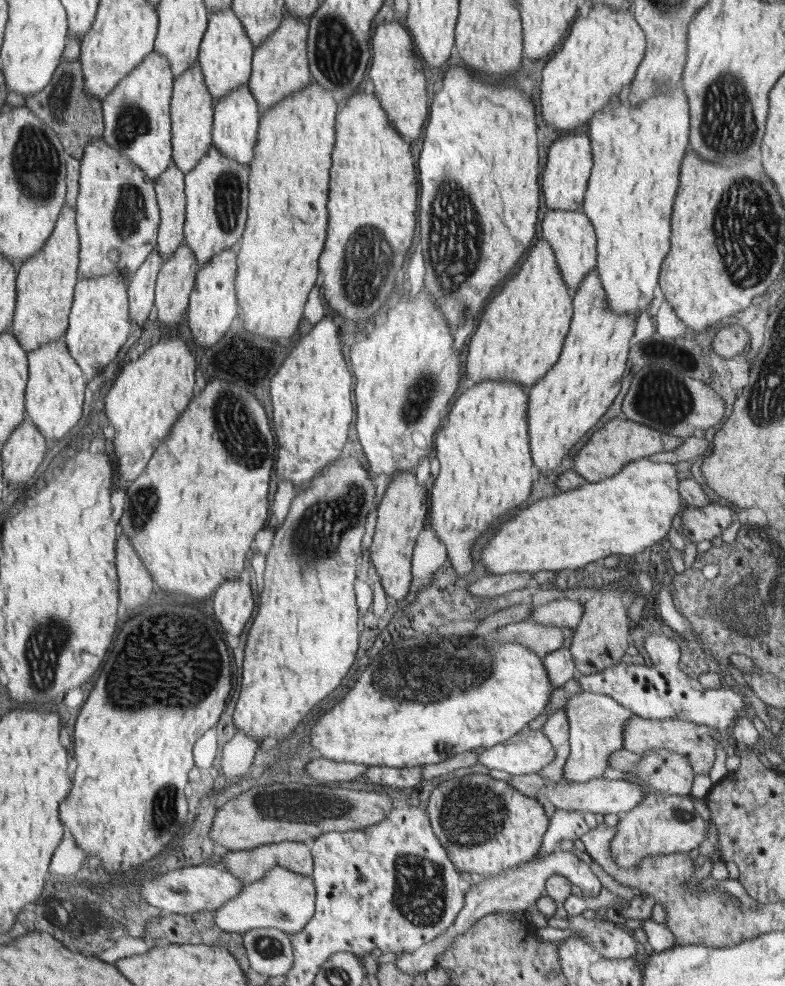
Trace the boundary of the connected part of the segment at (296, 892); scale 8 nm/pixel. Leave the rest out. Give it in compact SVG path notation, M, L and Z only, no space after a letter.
M282 867L269 870L256 882L246 882L241 893L230 899L223 907L214 910L216 924L224 932L243 935L250 930L276 928L288 934L304 931L315 915L316 887L311 876L289 871Z

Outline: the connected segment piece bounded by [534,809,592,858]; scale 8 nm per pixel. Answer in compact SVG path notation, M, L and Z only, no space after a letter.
M556 809L552 816L551 827L544 835L542 848L534 858L552 854L554 851L560 850L559 842L562 842L562 840L578 840L589 834L591 830L590 826L584 821L582 811Z

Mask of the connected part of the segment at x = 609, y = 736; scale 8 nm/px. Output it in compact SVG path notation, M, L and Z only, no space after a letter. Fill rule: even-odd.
M584 690L571 696L562 709L566 711L569 720L571 743L571 756L563 768L564 781L588 782L604 777L604 770L610 765L610 755L624 746L624 728L627 726L627 720L636 715L635 712L611 696Z

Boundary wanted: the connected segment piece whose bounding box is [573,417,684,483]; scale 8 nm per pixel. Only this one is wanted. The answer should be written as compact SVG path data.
M615 417L608 422L603 422L583 442L581 450L573 458L574 471L580 474L587 483L596 483L619 475L619 472L629 463L647 459L660 452L676 450L680 444L684 444L682 437L672 436L669 432L661 433L659 430L645 424L638 424L630 419Z

